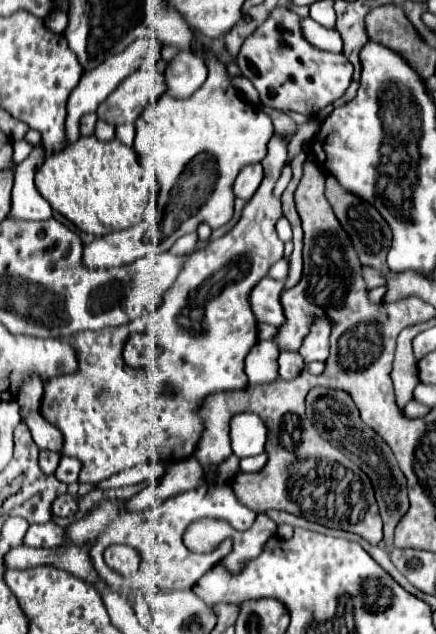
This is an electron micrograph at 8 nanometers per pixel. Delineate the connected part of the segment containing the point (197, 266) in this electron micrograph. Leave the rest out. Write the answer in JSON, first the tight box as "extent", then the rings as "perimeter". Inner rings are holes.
{"extent":[40,135,290,483],"perimeter":[[[274,135],[268,143],[268,155],[262,159],[264,167],[264,181],[254,193],[254,197],[246,203],[240,221],[220,239],[210,241],[204,249],[190,253],[184,261],[180,275],[176,277],[174,285],[164,293],[164,301],[158,311],[152,315],[152,321],[158,327],[158,343],[162,345],[164,353],[168,351],[168,381],[176,387],[174,397],[164,397],[162,393],[146,393],[144,385],[148,381],[146,373],[134,373],[134,369],[126,367],[122,361],[122,343],[130,335],[130,325],[112,327],[110,331],[82,331],[74,333],[68,343],[72,345],[80,373],[74,375],[56,375],[44,383],[44,397],[40,405],[40,415],[50,421],[62,433],[62,455],[74,457],[82,463],[78,483],[92,483],[126,469],[138,465],[142,461],[158,461],[158,463],[172,463],[180,459],[188,459],[194,453],[198,437],[202,433],[202,423],[194,413],[194,405],[214,391],[228,391],[228,389],[242,389],[246,387],[248,379],[244,373],[244,359],[252,345],[258,339],[258,329],[254,321],[254,313],[248,303],[250,289],[268,275],[268,269],[274,261],[282,259],[284,243],[276,235],[276,221],[282,217],[280,201],[272,195],[272,189],[280,177],[280,171],[286,163],[286,147],[290,137]]]}

